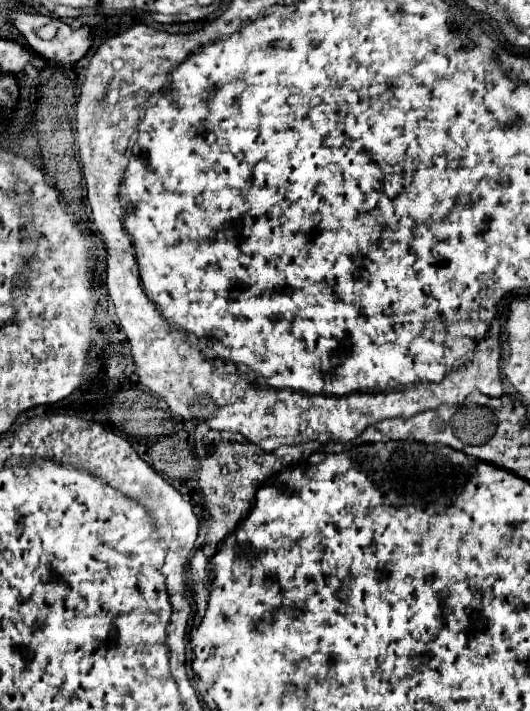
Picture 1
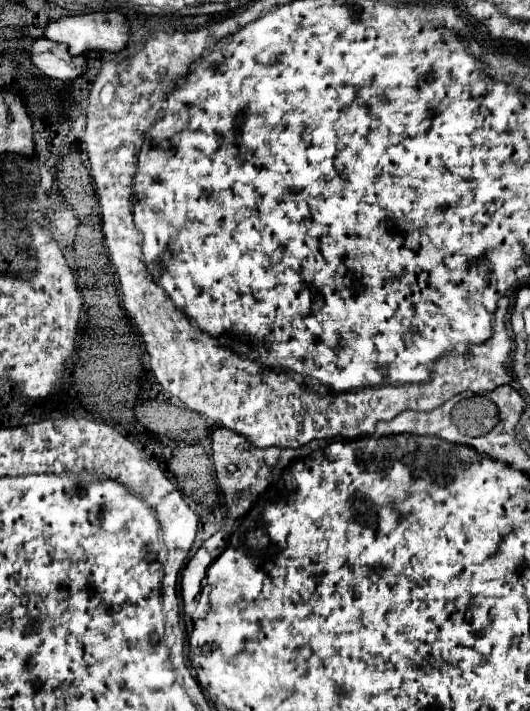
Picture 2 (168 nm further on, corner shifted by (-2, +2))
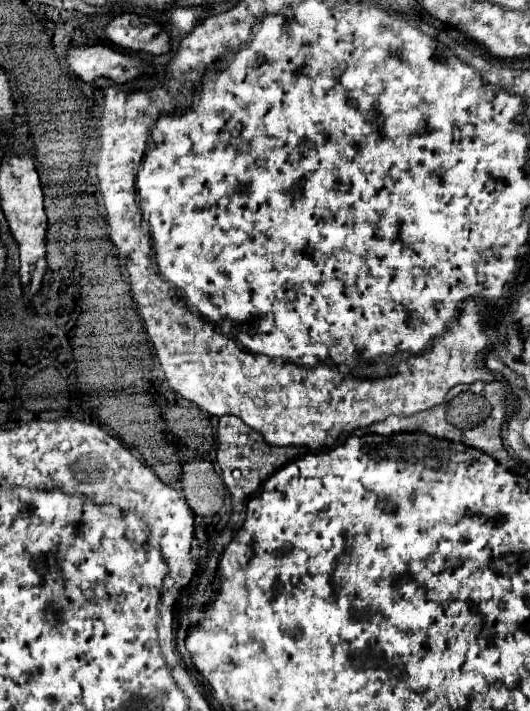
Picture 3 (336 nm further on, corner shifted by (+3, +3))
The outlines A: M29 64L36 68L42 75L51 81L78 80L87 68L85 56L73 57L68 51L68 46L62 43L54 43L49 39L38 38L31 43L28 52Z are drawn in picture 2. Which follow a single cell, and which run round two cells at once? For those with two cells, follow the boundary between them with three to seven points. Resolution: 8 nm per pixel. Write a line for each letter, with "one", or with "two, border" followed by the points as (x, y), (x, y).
A: one

